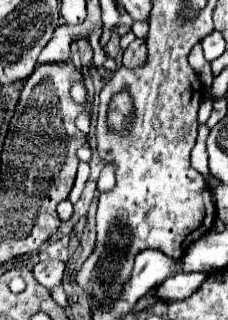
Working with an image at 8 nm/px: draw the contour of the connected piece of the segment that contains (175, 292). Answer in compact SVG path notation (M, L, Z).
M195 272L195 274L175 274L175 278L167 278L167 282L163 282L163 286L159 286L157 294L161 300L167 302L175 302L175 300L183 300L189 294L193 294L205 280L203 272Z

